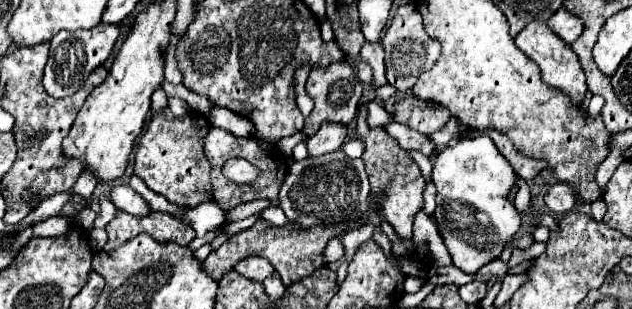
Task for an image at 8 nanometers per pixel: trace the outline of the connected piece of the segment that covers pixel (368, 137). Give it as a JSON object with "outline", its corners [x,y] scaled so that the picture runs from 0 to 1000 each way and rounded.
{"outline":[[[581,330],[568,337],[562,427],[565,427],[565,447],[578,466],[578,492],[571,511],[578,524],[590,628],[600,647],[600,686],[625,738],[625,751],[634,770],[647,777],[650,751],[653,751],[653,706],[669,673],[666,628],[672,615],[672,576],[669,576],[663,537],[644,505],[644,492],[625,460],[625,447],[619,447],[612,434],[609,414],[603,414],[603,408],[587,414],[581,401]]]}

